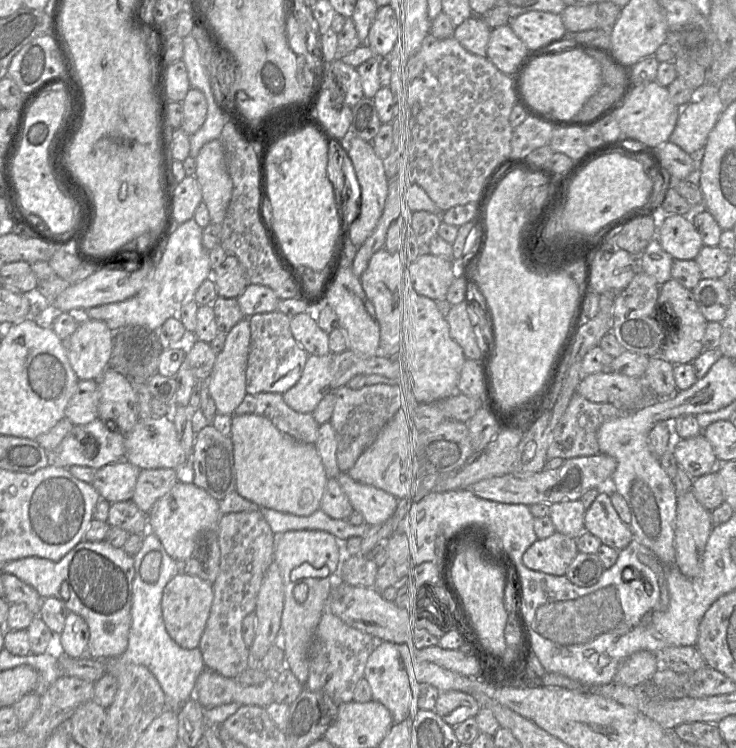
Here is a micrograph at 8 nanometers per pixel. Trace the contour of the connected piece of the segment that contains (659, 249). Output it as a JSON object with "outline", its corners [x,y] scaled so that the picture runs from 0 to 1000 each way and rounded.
{"outline":[[[889,317],[871,338],[870,360],[887,369],[895,381],[913,372],[914,344],[902,334],[895,318]]]}

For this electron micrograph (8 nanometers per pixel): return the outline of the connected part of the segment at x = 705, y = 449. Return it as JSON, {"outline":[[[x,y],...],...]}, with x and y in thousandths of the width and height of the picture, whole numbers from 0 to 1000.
{"outline":[[[955,579],[936,587],[917,587],[913,604],[921,622],[942,640],[967,631],[977,620],[967,595]]]}

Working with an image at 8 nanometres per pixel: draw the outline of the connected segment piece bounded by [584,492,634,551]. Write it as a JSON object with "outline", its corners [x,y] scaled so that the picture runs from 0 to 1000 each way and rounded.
{"outline":[[[817,658],[793,690],[795,710],[813,718],[818,727],[840,737],[851,733],[860,722],[861,714],[836,682],[826,659]]]}

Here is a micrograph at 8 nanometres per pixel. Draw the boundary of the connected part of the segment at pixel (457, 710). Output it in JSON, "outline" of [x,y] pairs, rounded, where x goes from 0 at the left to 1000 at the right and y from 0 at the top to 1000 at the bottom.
{"outline":[[[624,922],[601,924],[590,951],[610,969],[620,971],[637,959],[647,957],[652,941],[647,934]]]}

